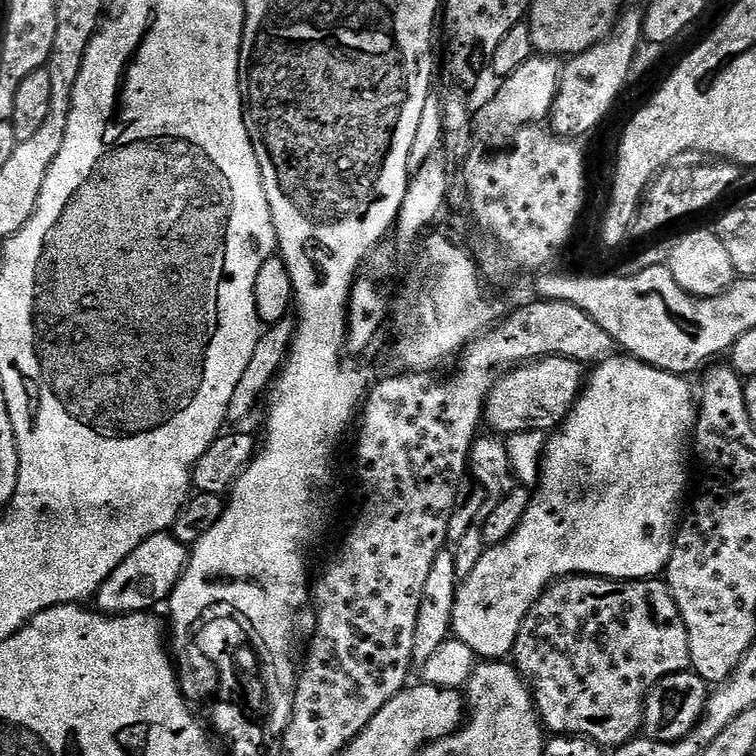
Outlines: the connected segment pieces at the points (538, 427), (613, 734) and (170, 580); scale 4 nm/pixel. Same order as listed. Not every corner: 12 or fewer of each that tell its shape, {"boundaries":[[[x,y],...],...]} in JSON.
{"boundaries":[[[545,356],[501,375],[484,401],[493,433],[551,433],[586,383]],[[566,576],[510,656],[541,724],[605,750],[692,663],[660,578]],[[171,531],[146,538],[94,597],[105,614],[163,605],[188,565]]]}

